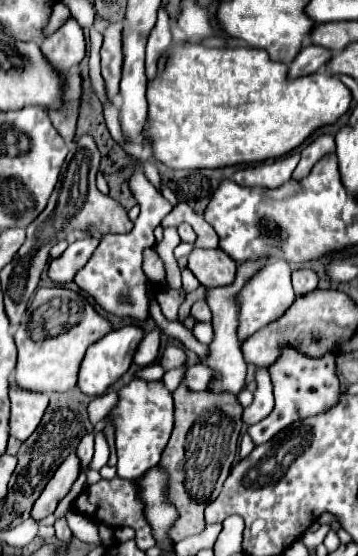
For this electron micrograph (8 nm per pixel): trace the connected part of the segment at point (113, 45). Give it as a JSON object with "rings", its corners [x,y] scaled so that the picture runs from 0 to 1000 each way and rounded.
{"rings":[[[316,41],[288,56],[288,85],[282,85],[282,135],[293,142],[293,171],[299,182],[332,167],[332,142],[338,142],[338,41]]]}

